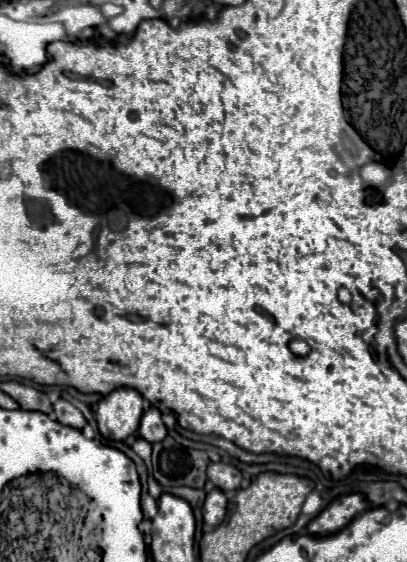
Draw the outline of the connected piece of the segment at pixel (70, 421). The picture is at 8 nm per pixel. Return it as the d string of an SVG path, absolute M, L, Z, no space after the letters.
M58 399L54 403L54 415L56 415L56 421L58 423L68 425L68 427L74 427L74 429L82 429L86 425L84 415L72 403L68 403L66 399Z

